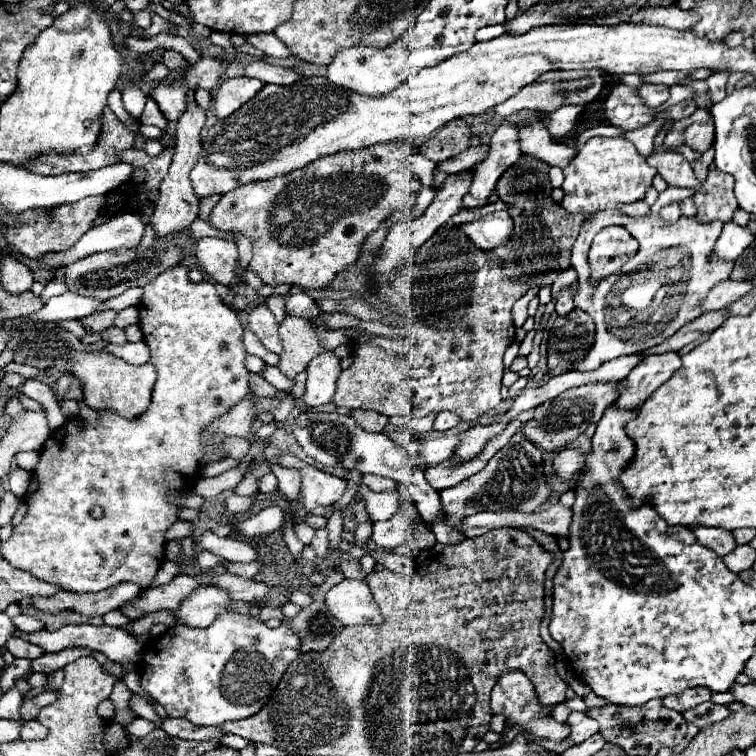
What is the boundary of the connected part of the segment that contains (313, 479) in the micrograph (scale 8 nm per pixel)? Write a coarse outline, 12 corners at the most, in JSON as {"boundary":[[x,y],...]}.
{"boundary":[[294,455],[278,459],[302,471],[300,505],[336,503],[346,479],[324,473]]}

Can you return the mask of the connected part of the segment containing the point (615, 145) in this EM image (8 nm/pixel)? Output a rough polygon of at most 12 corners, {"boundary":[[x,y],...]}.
{"boundary":[[592,137],[564,167],[570,213],[642,199],[656,169],[622,137]]}

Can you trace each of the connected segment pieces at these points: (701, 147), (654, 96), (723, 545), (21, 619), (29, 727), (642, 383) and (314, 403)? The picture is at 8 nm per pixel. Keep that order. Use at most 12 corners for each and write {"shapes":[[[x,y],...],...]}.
{"shapes":[[[692,123],[684,143],[704,153],[714,141],[712,123]],[[640,85],[638,97],[648,107],[660,107],[668,99],[666,85]],[[692,527],[704,547],[720,557],[736,547],[732,533],[724,529]],[[23,613],[13,617],[17,629],[27,633],[44,628],[39,619]],[[38,721],[22,723],[20,739],[44,739],[46,727]],[[648,355],[618,383],[616,409],[638,409],[680,367]],[[334,351],[316,355],[306,367],[302,401],[320,407],[332,401],[340,375]]]}

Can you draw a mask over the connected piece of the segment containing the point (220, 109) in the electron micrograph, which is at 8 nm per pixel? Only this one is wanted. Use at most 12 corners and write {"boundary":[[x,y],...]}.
{"boundary":[[260,79],[222,81],[214,103],[216,117],[228,117],[250,101]]}

